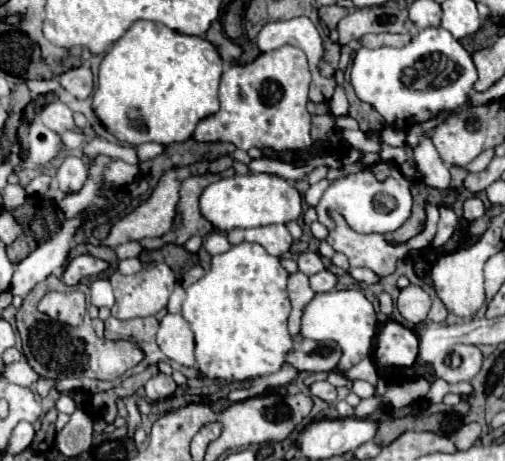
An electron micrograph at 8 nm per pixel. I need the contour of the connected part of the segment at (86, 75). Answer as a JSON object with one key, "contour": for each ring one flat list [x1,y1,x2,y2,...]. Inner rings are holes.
{"contour":[[80,66,72,68,56,78,64,90,68,90,74,98,88,98,92,94,92,72,90,66]]}

